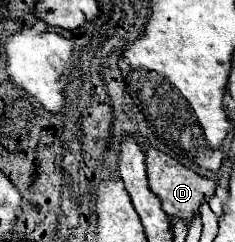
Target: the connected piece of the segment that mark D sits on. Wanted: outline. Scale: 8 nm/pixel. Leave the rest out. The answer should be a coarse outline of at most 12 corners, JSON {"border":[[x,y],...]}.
{"border":[[156,148],[146,152],[150,188],[164,212],[186,226],[216,194]]}

